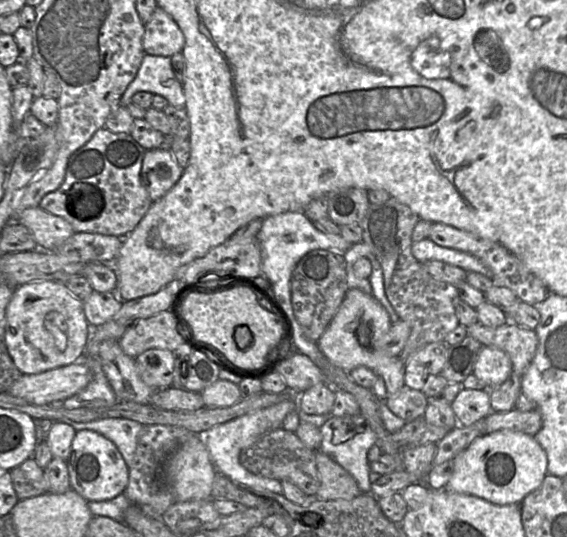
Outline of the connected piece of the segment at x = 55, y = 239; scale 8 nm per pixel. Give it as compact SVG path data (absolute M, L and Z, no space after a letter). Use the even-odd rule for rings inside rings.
M39 206L22 211L17 221L29 230L39 250L54 250L75 233L69 222Z

